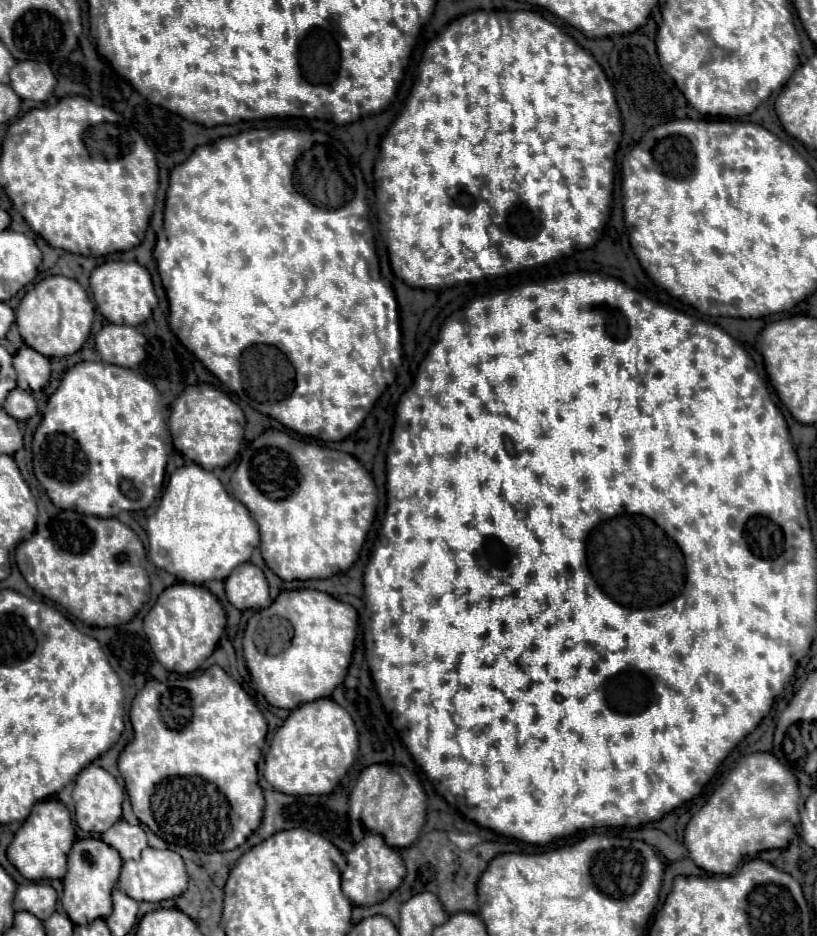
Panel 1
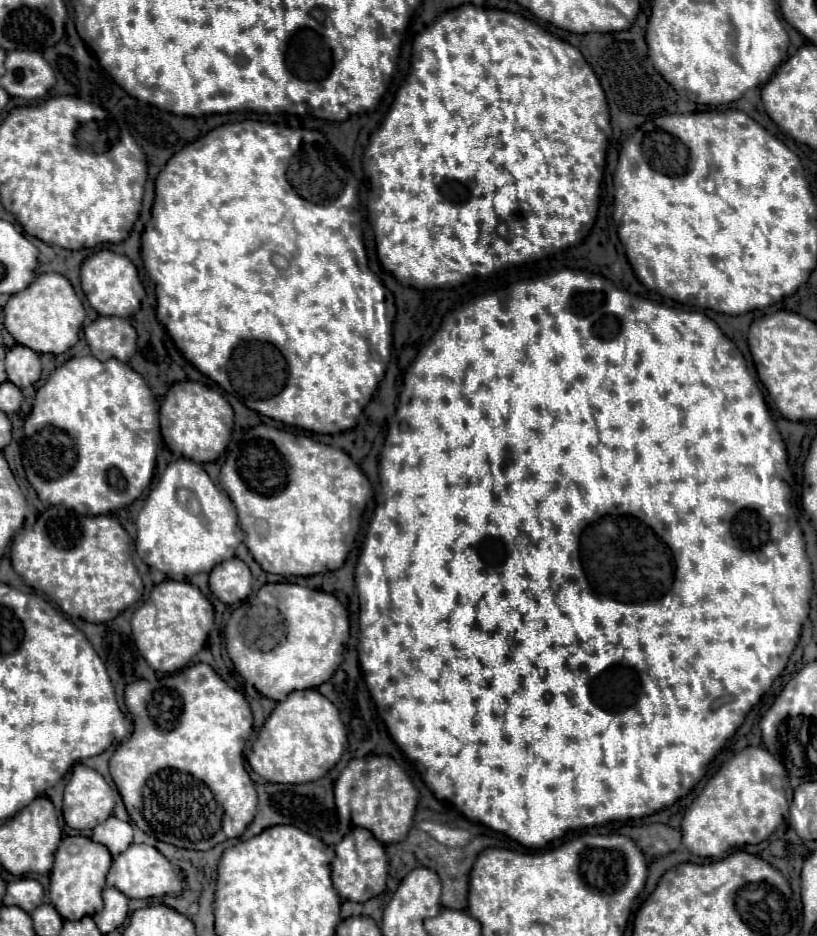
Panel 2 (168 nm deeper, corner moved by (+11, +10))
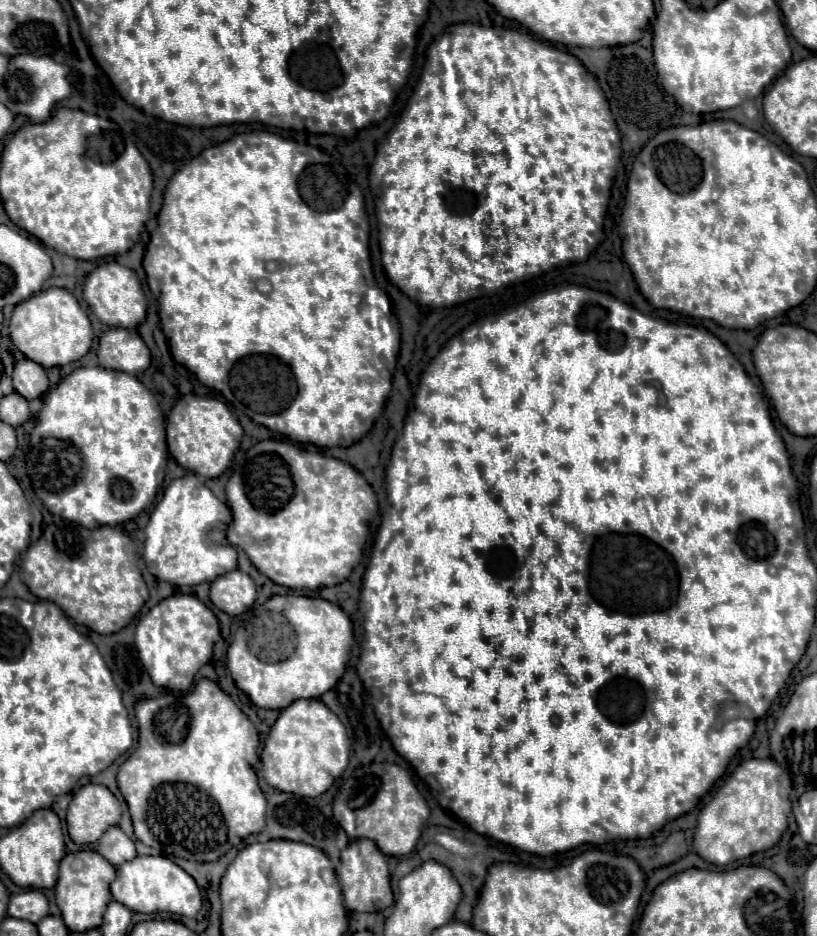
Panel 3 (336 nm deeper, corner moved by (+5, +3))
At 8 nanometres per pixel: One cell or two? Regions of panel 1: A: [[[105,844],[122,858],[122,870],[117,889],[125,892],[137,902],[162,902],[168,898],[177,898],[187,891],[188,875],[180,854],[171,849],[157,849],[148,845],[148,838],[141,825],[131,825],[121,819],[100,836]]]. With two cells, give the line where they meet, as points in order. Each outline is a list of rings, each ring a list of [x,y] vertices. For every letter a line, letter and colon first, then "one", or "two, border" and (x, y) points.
A: two, border (147, 844), (136, 859), (122, 861)

